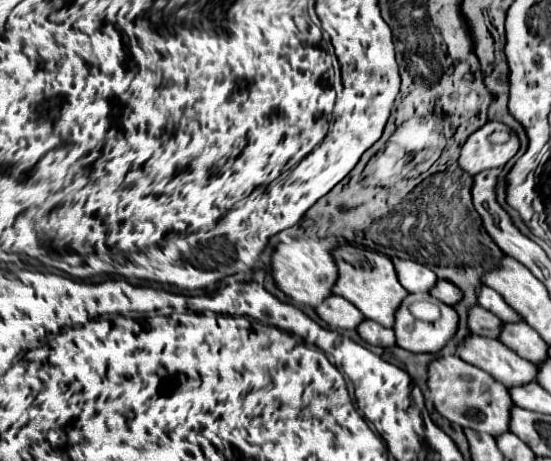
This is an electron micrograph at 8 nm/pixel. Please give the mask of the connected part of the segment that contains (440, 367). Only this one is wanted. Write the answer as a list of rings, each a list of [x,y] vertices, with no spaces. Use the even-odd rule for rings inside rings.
[[[455,355],[441,357],[429,365],[429,401],[435,409],[453,423],[459,423],[465,429],[483,431],[497,435],[497,431],[509,431],[509,409],[513,409],[513,399],[509,389],[495,381],[489,373],[465,363]]]

